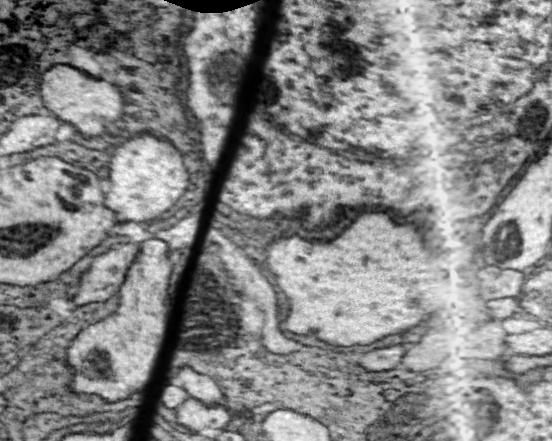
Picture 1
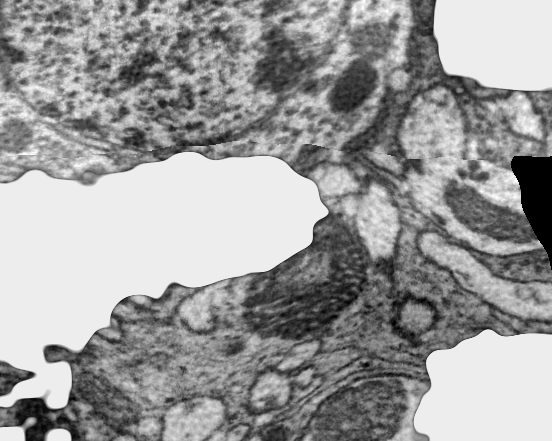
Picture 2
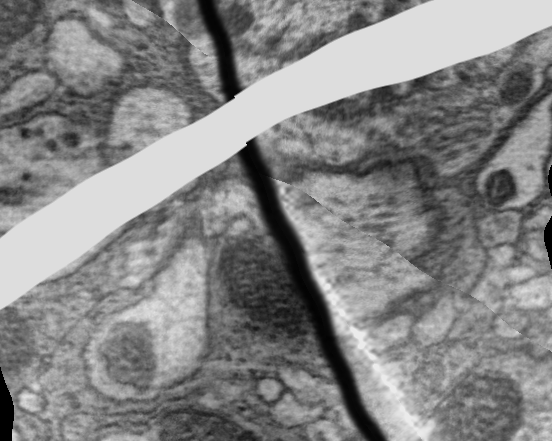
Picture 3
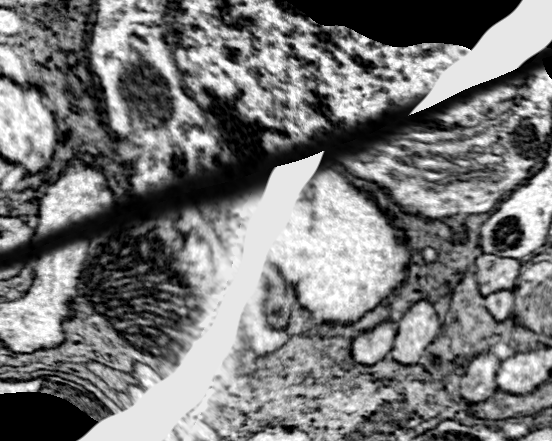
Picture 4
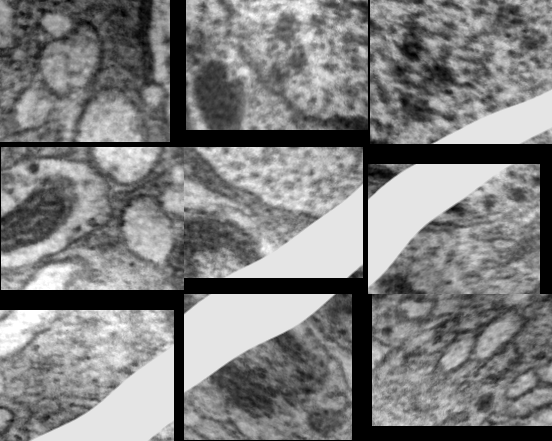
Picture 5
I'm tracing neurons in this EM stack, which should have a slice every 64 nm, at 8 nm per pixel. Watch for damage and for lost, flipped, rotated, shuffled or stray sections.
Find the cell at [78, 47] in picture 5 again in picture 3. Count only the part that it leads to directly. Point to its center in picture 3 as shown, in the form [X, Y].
[84, 62]

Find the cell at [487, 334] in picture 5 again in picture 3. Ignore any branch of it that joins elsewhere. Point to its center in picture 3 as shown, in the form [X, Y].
[433, 328]

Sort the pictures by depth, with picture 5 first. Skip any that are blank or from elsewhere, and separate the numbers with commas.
5, 2, 4, 1, 3

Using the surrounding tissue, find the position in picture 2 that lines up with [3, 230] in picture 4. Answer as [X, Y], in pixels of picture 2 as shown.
[457, 169]

